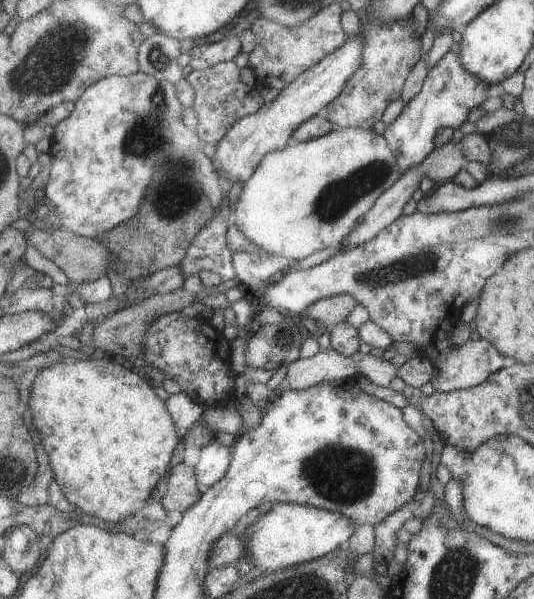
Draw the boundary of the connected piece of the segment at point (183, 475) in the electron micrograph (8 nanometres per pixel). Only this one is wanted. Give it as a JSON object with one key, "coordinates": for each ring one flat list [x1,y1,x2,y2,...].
{"coordinates":[[177,463,170,472,163,504,168,511,184,513,201,500,195,466]]}

